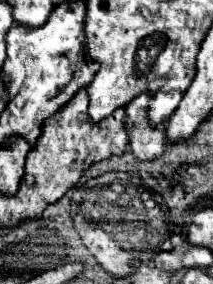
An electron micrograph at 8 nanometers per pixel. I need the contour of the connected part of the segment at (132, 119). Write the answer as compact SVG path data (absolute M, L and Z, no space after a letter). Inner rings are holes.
M138 94L128 106L128 122L126 130L130 134L130 150L140 160L152 160L164 154L164 148L168 146L166 130L164 128L152 128L148 122L148 102L150 94Z

